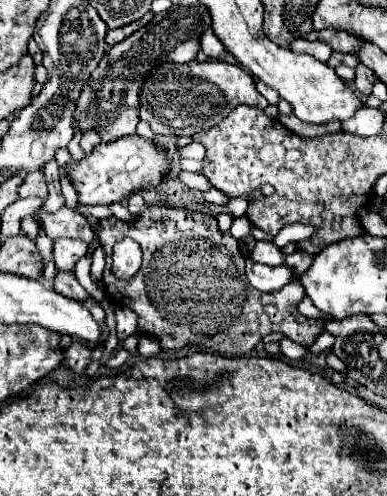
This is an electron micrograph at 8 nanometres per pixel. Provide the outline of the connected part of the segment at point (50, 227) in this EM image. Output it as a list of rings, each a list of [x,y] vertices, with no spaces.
[[[66,206],[54,214],[38,210],[38,212],[34,212],[34,218],[42,222],[46,234],[52,240],[66,236],[66,238],[76,238],[76,240],[84,240],[86,244],[92,244],[94,232],[92,232],[88,220],[84,216],[80,216],[78,212],[66,208]]]

